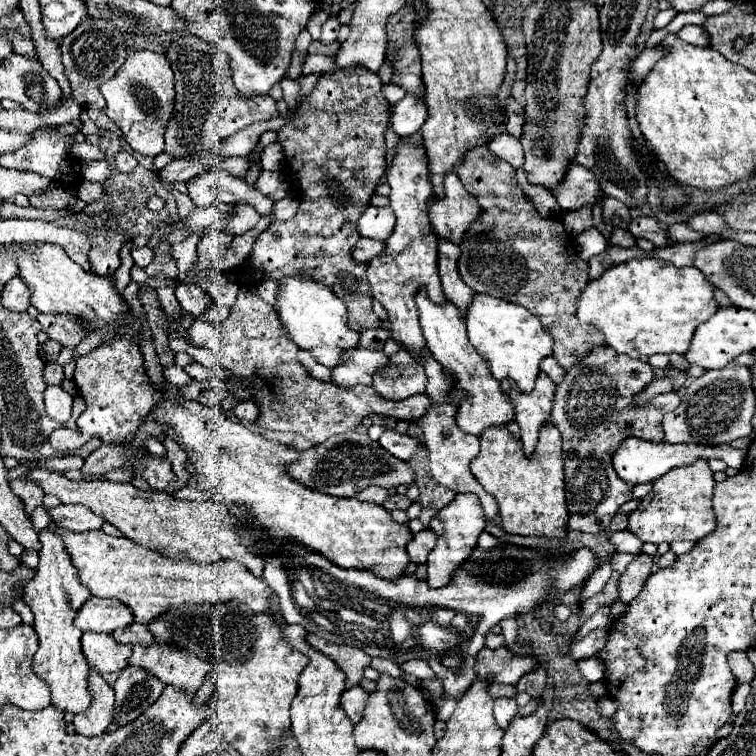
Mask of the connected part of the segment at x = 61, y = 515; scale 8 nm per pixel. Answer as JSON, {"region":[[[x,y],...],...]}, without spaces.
{"region":[[[59,504],[57,508],[49,508],[47,512],[53,524],[57,524],[59,528],[67,528],[71,532],[89,532],[89,530],[99,530],[103,526],[103,518],[97,518],[85,506]]]}

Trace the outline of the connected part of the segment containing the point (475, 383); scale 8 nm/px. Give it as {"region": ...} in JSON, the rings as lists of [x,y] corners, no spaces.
{"region":[[[419,288],[415,294],[415,304],[419,308],[419,322],[423,336],[427,340],[429,350],[433,352],[435,360],[449,372],[455,374],[453,388],[461,388],[467,392],[467,396],[457,406],[457,426],[467,432],[479,436],[483,428],[493,424],[505,424],[513,420],[513,406],[509,402],[509,396],[501,390],[499,380],[491,374],[487,360],[471,346],[467,338],[467,326],[463,312],[449,300],[435,304],[425,288]]]}

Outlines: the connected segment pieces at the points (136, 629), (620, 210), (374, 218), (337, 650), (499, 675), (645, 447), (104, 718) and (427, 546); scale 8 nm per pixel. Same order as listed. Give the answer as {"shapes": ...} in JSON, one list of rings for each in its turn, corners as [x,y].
{"shapes":[[[[135,622],[135,626],[129,626],[129,630],[115,630],[115,634],[111,634],[111,636],[113,636],[113,640],[117,640],[121,644],[129,644],[129,646],[153,644],[153,636],[149,636],[149,630],[145,630],[145,626],[137,624],[137,622]]],[[[605,198],[605,200],[603,200],[603,220],[609,222],[611,216],[615,216],[615,214],[619,214],[623,220],[629,220],[629,218],[631,218],[631,216],[629,216],[629,208],[625,208],[619,200],[615,200],[615,198]]],[[[369,206],[363,212],[363,216],[357,220],[359,236],[373,238],[379,242],[385,242],[385,238],[389,238],[389,234],[393,232],[393,226],[395,226],[395,214],[389,206],[383,206],[383,208]]],[[[307,634],[307,642],[311,646],[315,646],[315,650],[323,652],[327,658],[331,658],[347,676],[347,688],[357,686],[359,680],[363,678],[363,670],[365,666],[369,666],[371,658],[355,646],[337,646],[337,644],[329,644],[321,638],[317,638],[315,634]]],[[[501,646],[497,650],[481,648],[475,662],[475,674],[481,680],[499,684],[517,684],[517,680],[535,668],[537,660],[513,654],[509,648]]],[[[625,438],[619,448],[613,452],[613,468],[617,472],[617,476],[621,480],[625,480],[631,486],[637,484],[647,484],[653,482],[655,478],[659,478],[661,474],[665,474],[671,468],[677,466],[689,466],[693,464],[697,458],[721,458],[727,466],[731,468],[741,468],[743,466],[743,458],[745,452],[743,450],[735,450],[731,446],[697,446],[697,444],[669,444],[669,442],[649,442],[649,440],[641,440],[641,438]]],[[[89,668],[87,682],[89,682],[89,692],[93,700],[85,712],[75,714],[73,726],[81,736],[101,736],[111,722],[115,694],[113,694],[113,688],[101,678],[101,674],[95,668]]],[[[423,530],[419,534],[413,536],[413,540],[407,544],[407,554],[411,558],[411,562],[415,564],[423,564],[429,556],[429,552],[435,548],[435,534],[431,530]]]]}

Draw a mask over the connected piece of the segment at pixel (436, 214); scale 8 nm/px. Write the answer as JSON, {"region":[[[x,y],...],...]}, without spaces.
{"region":[[[455,172],[445,174],[443,188],[445,196],[433,196],[427,202],[427,216],[437,236],[449,238],[451,242],[461,242],[461,234],[465,234],[469,222],[477,218],[479,206],[475,198],[463,188]]]}

